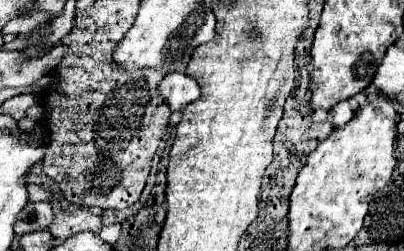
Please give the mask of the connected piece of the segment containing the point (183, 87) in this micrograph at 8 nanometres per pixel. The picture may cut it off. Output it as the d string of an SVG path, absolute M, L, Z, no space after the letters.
M181 71L167 73L159 89L161 89L161 97L169 103L173 111L181 111L185 105L201 97L201 87L195 81L195 77Z

